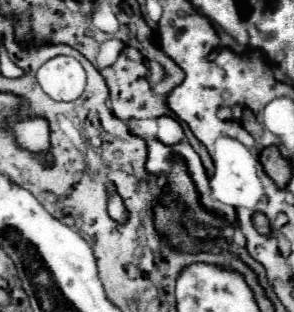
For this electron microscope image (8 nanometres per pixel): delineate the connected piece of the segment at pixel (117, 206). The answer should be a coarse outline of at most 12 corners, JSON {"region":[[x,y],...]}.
{"region":[[108,190],[108,214],[128,218],[124,200],[116,190]]}

